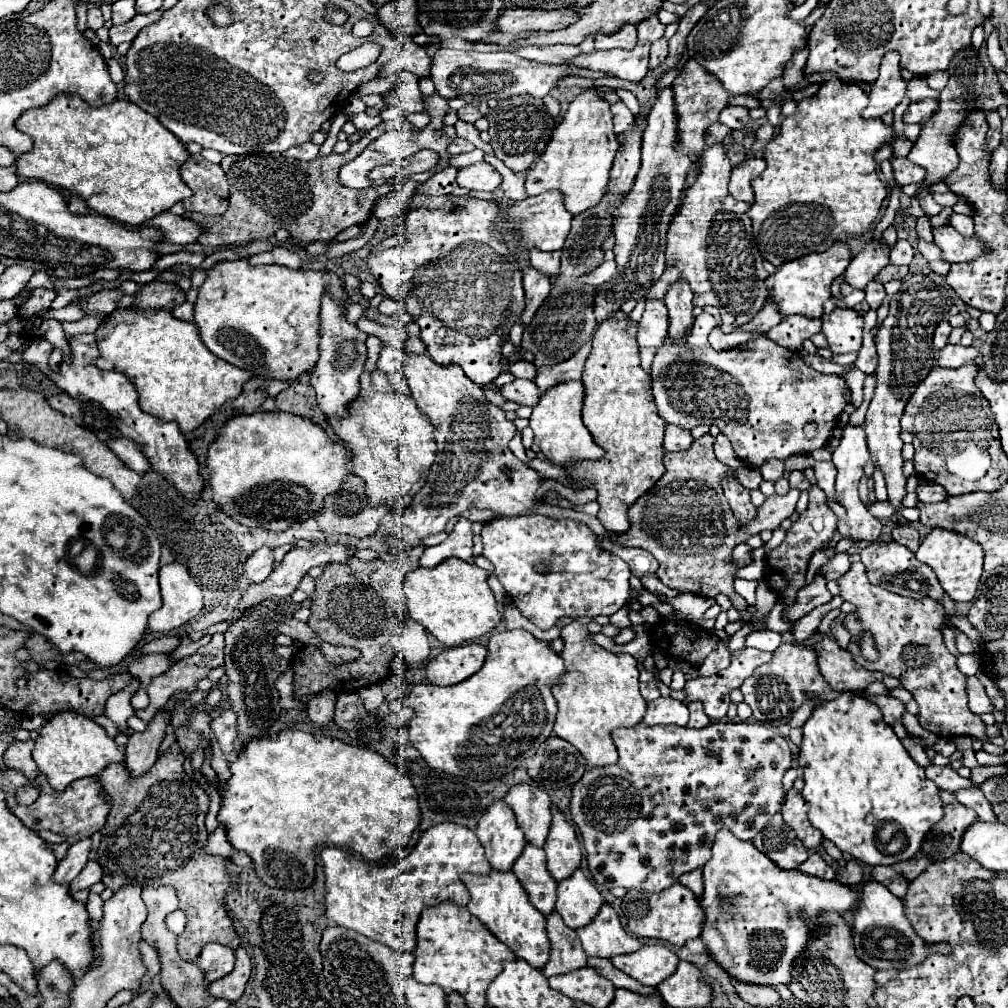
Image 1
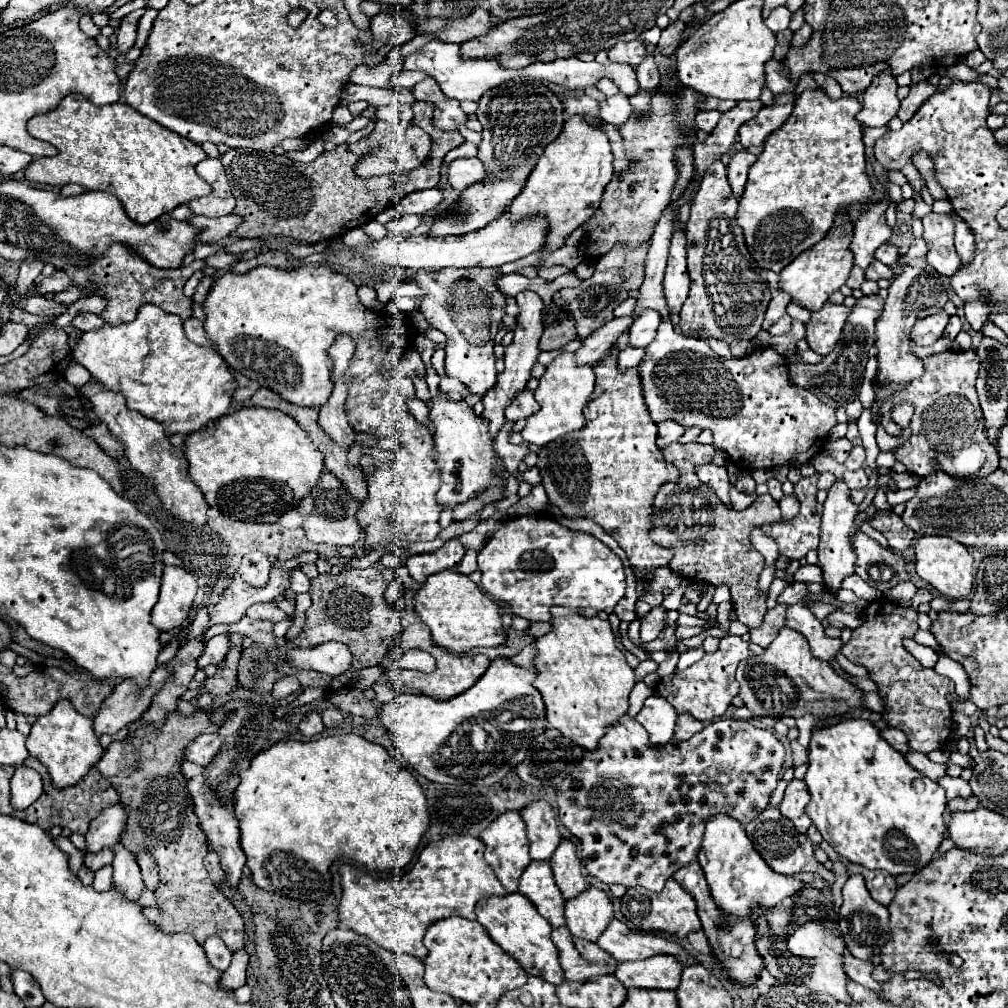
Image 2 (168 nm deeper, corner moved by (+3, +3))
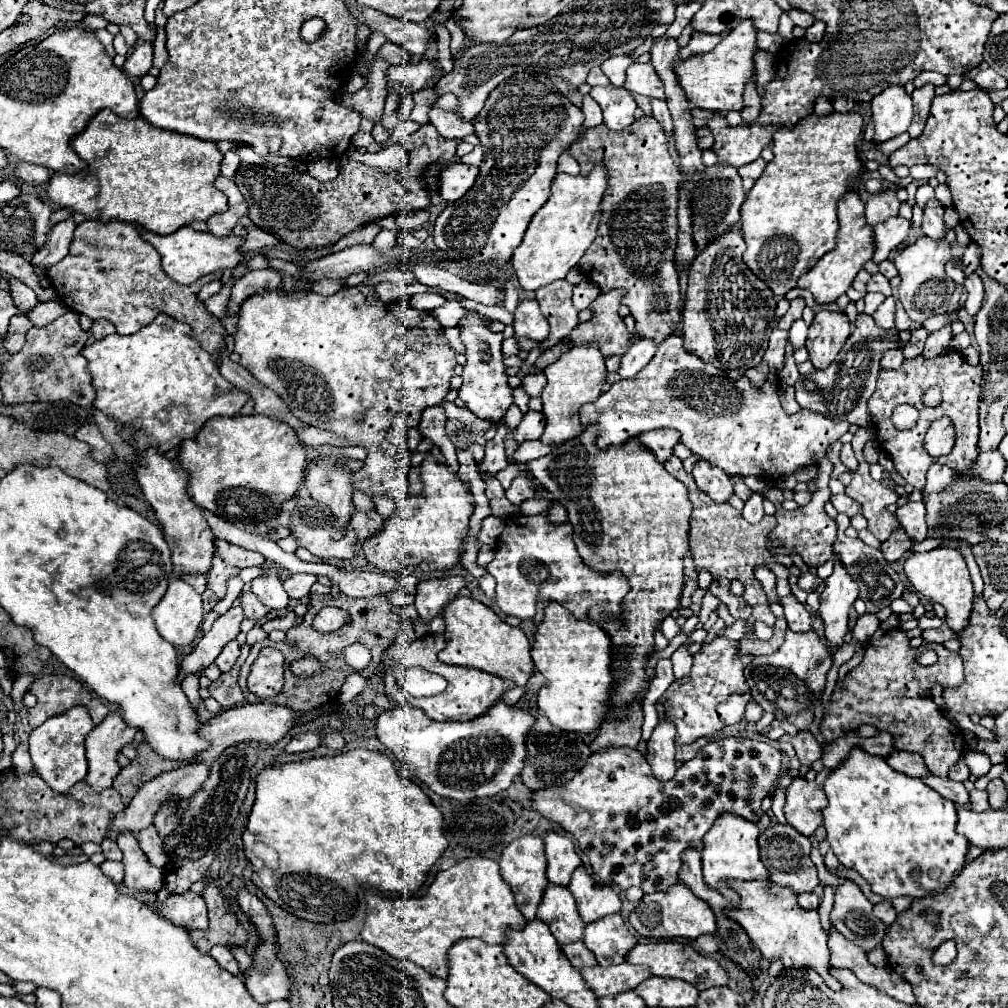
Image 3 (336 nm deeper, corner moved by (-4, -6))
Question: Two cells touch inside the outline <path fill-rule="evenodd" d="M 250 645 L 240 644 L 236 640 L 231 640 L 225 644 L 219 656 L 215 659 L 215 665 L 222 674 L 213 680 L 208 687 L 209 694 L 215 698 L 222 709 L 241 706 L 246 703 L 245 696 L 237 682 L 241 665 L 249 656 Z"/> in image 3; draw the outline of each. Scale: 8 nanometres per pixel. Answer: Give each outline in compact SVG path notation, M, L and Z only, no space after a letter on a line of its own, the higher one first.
M231 640L225 644L219 656L215 659L215 665L221 670L222 673L229 672L231 667L237 663L240 655L240 644L236 640Z
M245 643L243 646L240 646L240 655L237 663L231 667L229 672L224 672L217 680L213 680L208 687L209 694L212 698L215 698L222 709L233 708L246 703L245 696L243 696L237 680L240 672L239 669L247 659L247 656L249 656L249 651L249 644Z

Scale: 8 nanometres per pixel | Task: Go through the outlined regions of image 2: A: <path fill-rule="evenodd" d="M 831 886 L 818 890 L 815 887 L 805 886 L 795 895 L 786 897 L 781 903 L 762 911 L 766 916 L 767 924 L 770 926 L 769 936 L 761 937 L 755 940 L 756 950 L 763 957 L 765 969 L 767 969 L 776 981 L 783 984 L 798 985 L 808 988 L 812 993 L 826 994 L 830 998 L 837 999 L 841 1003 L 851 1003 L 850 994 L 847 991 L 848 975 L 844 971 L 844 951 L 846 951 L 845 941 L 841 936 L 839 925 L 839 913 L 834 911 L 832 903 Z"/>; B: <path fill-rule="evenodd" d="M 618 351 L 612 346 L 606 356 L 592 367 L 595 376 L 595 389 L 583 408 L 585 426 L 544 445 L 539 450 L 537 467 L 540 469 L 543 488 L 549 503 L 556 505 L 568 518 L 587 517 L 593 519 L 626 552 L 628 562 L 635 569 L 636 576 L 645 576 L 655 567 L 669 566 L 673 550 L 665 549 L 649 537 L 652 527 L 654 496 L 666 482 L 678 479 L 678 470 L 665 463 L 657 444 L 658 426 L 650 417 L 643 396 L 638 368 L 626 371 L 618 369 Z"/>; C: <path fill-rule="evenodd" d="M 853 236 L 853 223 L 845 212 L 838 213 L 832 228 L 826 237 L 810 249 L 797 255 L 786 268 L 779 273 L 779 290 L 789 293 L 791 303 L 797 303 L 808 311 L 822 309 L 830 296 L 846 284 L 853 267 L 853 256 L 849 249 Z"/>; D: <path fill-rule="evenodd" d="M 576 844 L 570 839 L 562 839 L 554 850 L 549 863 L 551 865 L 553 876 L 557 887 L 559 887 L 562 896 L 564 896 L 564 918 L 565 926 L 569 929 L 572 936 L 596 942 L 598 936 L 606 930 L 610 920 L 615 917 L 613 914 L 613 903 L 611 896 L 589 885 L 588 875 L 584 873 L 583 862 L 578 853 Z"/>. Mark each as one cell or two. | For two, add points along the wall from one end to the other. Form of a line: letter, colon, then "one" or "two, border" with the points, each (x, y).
A: one
B: one
C: one
D: two, border (589, 887), (571, 899), (565, 900)

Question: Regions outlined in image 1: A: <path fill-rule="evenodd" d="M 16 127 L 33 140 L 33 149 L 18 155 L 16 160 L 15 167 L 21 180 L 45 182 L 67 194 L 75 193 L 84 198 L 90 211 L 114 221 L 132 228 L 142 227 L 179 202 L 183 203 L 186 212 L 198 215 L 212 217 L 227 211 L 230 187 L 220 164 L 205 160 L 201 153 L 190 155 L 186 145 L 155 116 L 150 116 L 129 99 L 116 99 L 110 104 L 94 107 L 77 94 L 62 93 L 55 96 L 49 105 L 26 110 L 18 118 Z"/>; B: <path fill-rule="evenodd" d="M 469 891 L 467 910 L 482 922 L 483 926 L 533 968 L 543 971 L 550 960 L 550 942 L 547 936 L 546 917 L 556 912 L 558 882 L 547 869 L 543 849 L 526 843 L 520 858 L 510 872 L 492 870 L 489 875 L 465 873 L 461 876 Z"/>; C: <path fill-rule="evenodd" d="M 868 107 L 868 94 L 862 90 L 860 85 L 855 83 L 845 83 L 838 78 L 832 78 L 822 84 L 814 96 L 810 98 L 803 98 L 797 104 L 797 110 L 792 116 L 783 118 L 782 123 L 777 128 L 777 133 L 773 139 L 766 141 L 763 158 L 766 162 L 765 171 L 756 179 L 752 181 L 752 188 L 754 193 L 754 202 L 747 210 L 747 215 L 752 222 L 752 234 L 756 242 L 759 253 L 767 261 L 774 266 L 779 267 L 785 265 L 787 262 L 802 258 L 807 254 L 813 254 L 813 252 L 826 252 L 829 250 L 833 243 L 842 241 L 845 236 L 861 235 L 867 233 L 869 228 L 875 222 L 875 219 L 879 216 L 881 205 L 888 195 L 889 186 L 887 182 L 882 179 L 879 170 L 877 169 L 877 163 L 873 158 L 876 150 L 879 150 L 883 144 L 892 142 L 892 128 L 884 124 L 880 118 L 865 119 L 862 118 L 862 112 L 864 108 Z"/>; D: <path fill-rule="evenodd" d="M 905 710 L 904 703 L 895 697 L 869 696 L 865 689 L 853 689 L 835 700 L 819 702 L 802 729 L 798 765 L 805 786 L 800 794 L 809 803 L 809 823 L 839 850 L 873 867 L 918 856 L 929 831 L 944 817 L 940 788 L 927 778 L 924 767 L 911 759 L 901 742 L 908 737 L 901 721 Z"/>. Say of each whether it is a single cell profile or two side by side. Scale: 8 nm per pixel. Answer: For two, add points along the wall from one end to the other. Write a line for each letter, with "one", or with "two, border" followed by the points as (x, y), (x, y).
A: two, border (190, 155), (179, 168), (180, 179), (192, 192), (183, 202)
B: two, border (512, 871), (512, 874), (528, 895), (528, 900), (545, 917)
C: one
D: two, border (851, 693), (860, 694), (868, 699), (878, 709), (882, 719), (901, 739)

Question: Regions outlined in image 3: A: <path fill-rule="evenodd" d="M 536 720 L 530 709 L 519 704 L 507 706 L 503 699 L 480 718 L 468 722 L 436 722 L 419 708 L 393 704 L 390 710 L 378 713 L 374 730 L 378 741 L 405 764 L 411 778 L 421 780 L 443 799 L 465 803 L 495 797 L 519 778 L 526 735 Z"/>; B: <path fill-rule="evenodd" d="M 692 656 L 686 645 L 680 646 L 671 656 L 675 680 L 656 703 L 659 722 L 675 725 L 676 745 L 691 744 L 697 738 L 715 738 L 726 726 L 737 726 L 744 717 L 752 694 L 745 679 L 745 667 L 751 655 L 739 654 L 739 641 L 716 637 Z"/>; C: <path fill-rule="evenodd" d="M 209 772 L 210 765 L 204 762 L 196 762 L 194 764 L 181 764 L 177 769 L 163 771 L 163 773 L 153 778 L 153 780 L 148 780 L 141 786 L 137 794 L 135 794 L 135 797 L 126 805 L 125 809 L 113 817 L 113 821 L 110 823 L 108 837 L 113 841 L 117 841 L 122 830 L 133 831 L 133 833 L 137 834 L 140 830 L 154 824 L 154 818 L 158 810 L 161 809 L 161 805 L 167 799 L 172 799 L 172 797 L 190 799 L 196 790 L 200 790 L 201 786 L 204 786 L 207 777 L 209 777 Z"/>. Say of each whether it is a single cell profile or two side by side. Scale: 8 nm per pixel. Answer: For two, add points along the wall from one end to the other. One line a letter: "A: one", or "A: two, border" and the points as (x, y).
A: one
B: two, border (694, 656), (688, 672), (676, 679)
C: one

